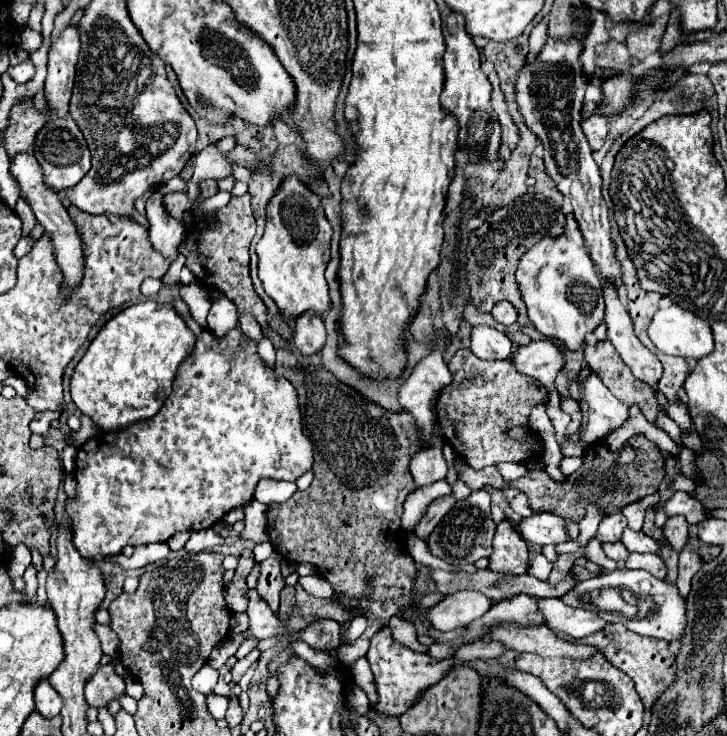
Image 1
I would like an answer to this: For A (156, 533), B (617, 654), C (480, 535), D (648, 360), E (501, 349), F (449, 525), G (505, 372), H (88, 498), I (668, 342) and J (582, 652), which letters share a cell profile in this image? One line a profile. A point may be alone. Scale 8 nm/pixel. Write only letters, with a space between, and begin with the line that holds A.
A H
B
C F
D
E
G
I
J

